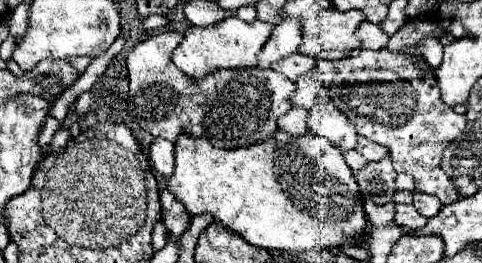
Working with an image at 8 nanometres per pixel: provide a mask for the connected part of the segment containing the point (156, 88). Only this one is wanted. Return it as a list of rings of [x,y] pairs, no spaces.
[[[163,31],[135,45],[129,53],[129,115],[153,137],[175,141],[181,133],[191,133],[205,137],[219,149],[247,147],[271,137],[277,119],[291,109],[289,99],[295,93],[295,83],[273,69],[261,67],[219,69],[203,79],[191,79],[171,61],[171,51],[181,39],[183,35],[177,31]]]

